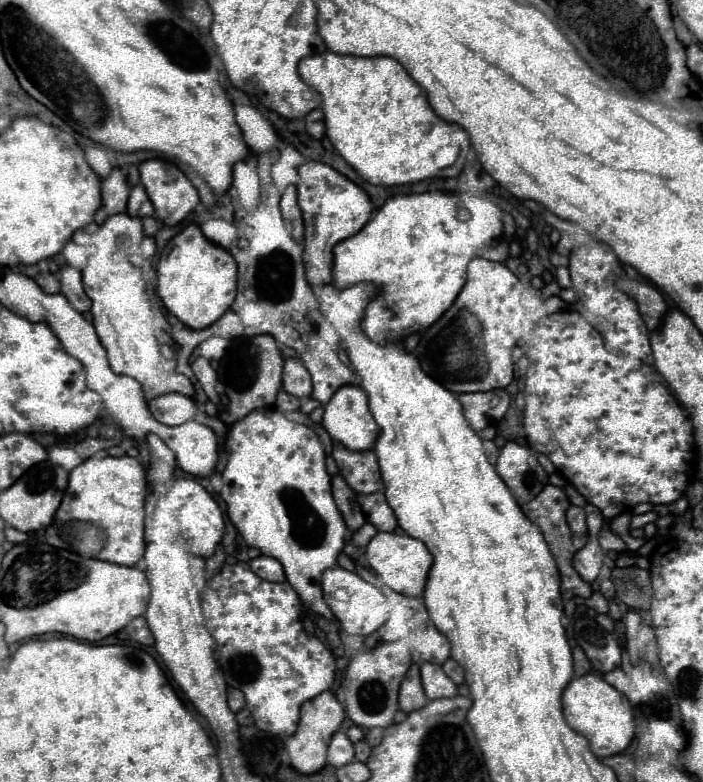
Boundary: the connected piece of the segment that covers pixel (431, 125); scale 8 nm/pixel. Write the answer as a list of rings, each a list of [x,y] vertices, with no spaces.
[[[324,51],[320,55],[304,57],[298,63],[298,73],[304,83],[314,87],[322,95],[322,111],[326,123],[326,135],[336,147],[336,151],[346,159],[356,173],[372,185],[392,187],[404,183],[416,183],[428,177],[458,177],[468,151],[470,137],[456,123],[446,123],[440,119],[430,103],[426,93],[406,69],[392,57],[354,57],[338,55],[334,51]]]

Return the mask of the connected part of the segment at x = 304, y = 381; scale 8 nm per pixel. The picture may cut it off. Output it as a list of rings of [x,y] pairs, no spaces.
[[[286,359],[284,361],[284,379],[282,379],[282,387],[286,393],[294,395],[294,397],[308,397],[312,393],[312,379],[308,369],[304,367],[304,363],[300,359]]]

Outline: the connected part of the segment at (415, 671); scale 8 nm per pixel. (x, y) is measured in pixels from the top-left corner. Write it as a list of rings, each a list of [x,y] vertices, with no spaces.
[[[412,665],[410,671],[406,673],[404,681],[402,681],[398,705],[400,705],[400,711],[404,711],[404,713],[412,713],[412,711],[426,705],[426,695],[424,695],[424,689],[422,689],[418,665]]]

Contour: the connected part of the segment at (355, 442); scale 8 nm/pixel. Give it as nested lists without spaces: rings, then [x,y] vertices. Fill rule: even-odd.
[[[342,385],[334,393],[326,405],[322,425],[332,439],[350,447],[350,451],[372,449],[378,437],[378,423],[374,423],[366,393],[358,385]]]

